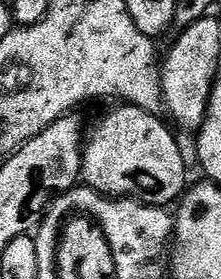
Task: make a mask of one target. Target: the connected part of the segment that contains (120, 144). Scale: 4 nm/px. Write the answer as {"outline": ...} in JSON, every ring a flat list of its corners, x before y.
{"outline":[[118,106,101,116,86,136,82,182,111,199,138,199,150,207,174,204,189,186,189,168,181,157,176,132,167,128,160,116,145,113,145,109]]}

